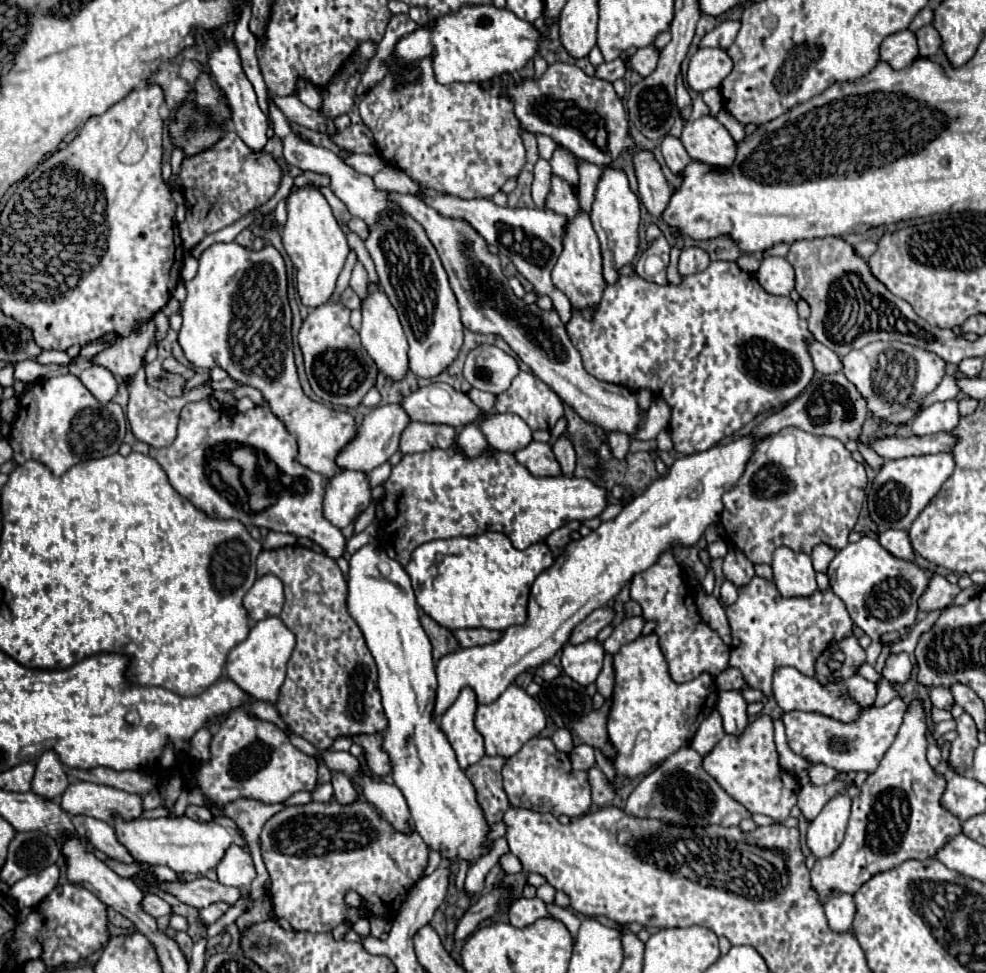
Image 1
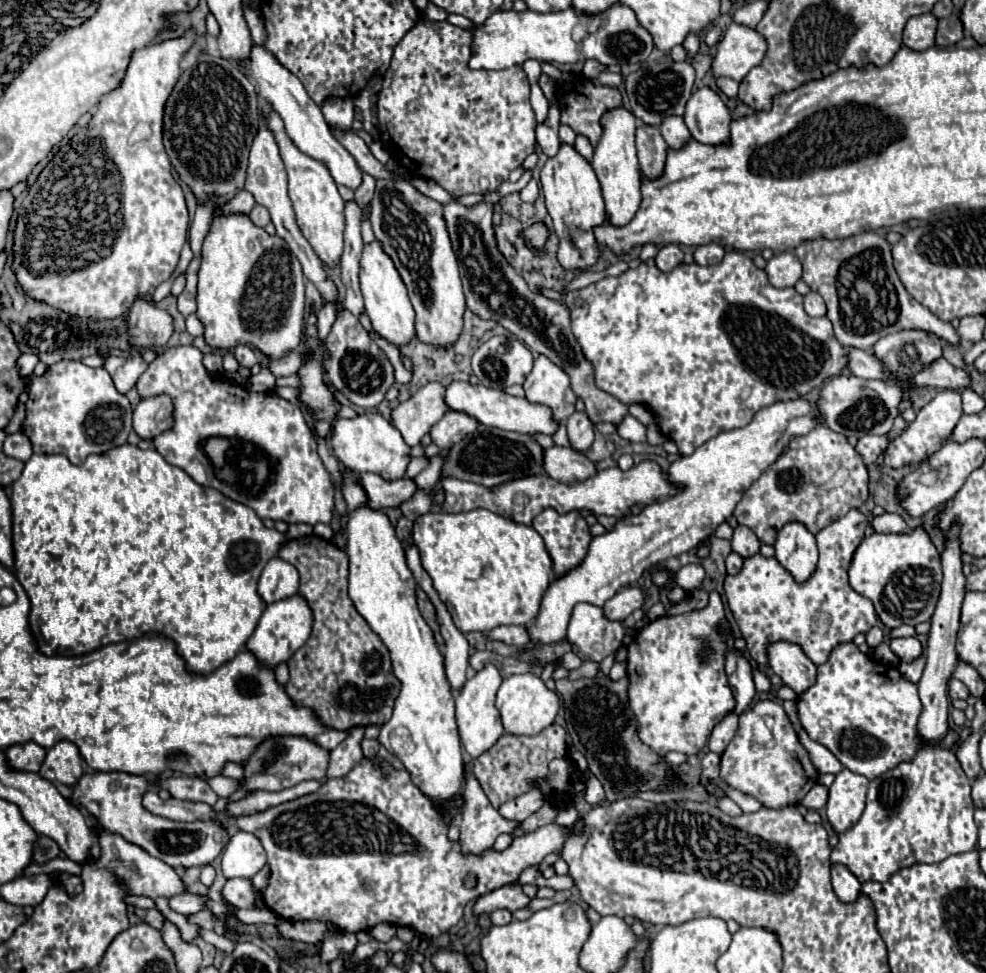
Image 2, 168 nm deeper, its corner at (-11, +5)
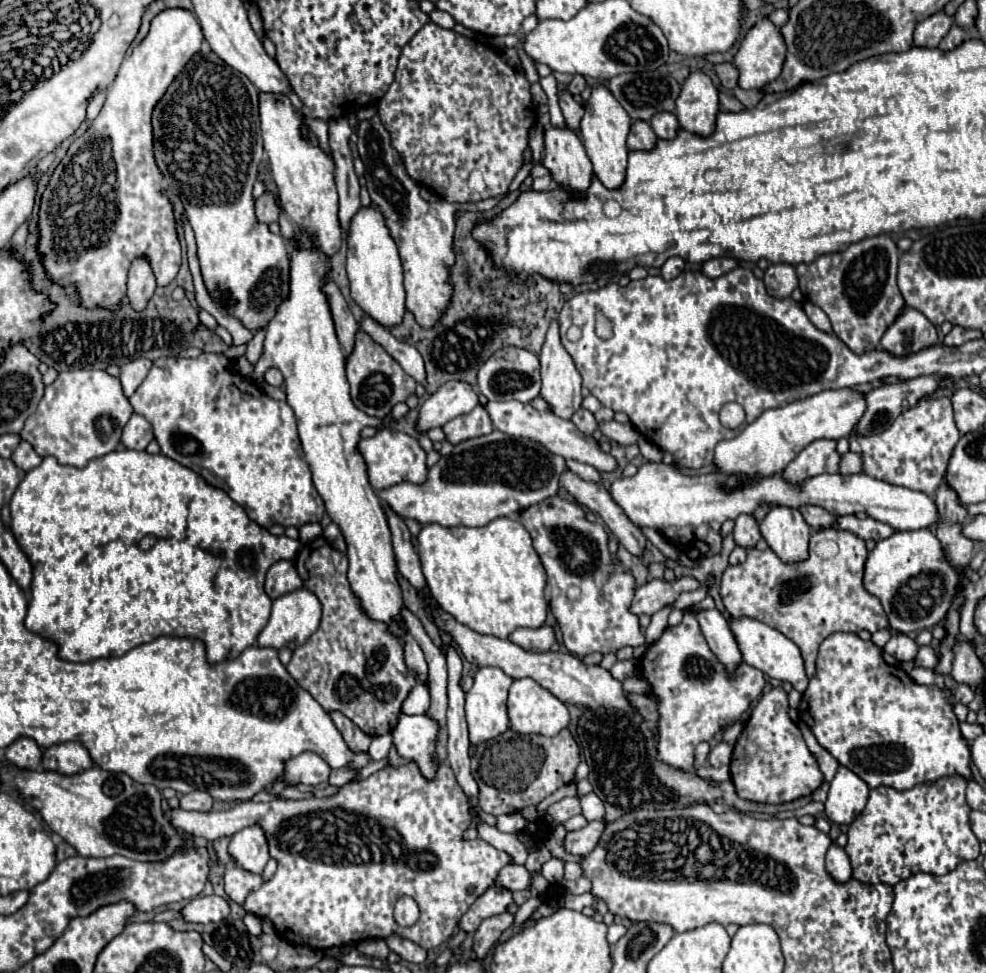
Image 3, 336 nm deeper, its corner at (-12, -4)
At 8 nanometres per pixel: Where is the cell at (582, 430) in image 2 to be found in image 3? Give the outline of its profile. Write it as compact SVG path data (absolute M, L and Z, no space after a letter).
M577 409L575 413L573 413L573 417L571 417L571 421L577 425L577 429L579 431L583 431L585 435L591 435L595 429L597 429L597 421L595 421L595 417L593 417L593 413L591 411L587 411L587 409Z

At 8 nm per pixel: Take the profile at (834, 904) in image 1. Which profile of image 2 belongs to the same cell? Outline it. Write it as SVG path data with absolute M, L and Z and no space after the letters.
M832 866L832 886L844 904L854 904L860 896L860 882L846 866Z

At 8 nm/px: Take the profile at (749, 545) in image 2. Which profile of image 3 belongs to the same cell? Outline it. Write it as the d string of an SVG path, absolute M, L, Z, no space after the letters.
M739 515L735 519L735 543L745 547L745 549L751 549L757 545L757 541L761 539L761 533L759 533L759 523L753 515Z

